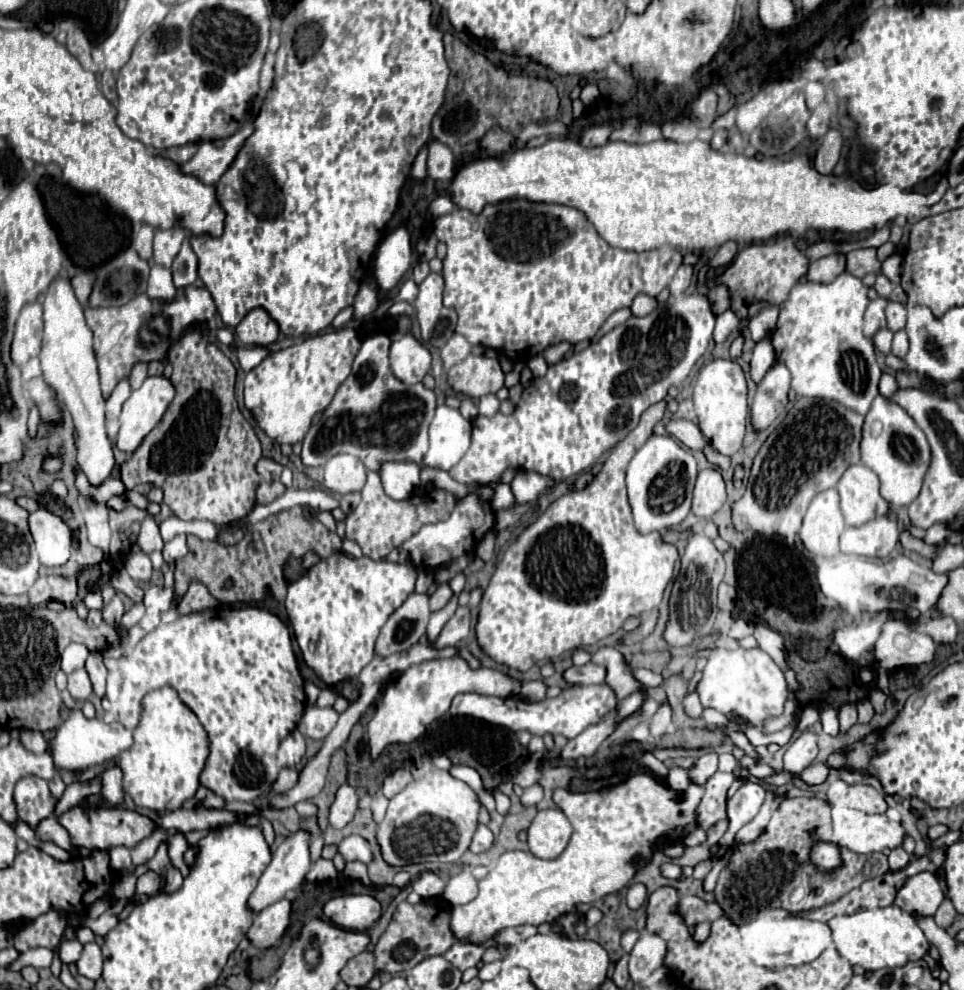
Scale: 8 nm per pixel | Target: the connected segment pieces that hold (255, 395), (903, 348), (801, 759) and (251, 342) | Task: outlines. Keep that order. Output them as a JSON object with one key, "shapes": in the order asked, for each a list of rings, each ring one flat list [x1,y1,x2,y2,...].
{"shapes":[[[350,326,305,339,266,356,244,380,246,408,252,412,258,426,278,444,304,440,314,416,332,402,338,386,348,378,360,350,358,332]],[[904,330,896,332,894,334,894,340,892,340,892,354,896,354,898,358,904,358,908,354,908,336]],[[802,732,796,736,796,740,790,742,788,750,784,752,784,770,786,772,802,772,806,766,812,764,812,760,818,754,816,736,812,732]],[[256,308,236,326,236,336,248,346,266,346,278,338,278,324,264,308]]]}

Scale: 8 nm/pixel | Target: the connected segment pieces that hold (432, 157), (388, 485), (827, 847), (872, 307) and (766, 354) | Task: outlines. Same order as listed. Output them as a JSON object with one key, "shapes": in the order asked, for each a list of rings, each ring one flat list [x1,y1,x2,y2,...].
{"shapes":[[[438,140,428,142,428,174,432,180,450,182,454,178,456,158,450,148]],[[386,460,380,464,380,478,390,498,406,500,420,486,420,464]],[[818,842,814,848,812,848,812,856,814,856,814,862,818,868,824,868,824,870,834,870,840,866,840,852,836,848,836,844,826,844,826,842]],[[876,298,868,304,866,308,866,314,864,314,864,334,866,336,874,336,874,332,878,332,880,328,886,326,886,316,884,316,884,310,886,310,886,304,890,300,888,298]],[[760,340,754,348,754,354,752,354,752,362,750,362,750,376,752,380,758,384,764,374,770,370,770,366,774,364,774,348,770,344,770,340]]]}

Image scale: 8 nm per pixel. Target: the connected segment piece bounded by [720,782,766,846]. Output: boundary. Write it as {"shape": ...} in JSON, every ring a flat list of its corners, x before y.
{"shape":[[756,782,744,784,728,800,728,820,730,820,730,828,728,828,728,832,720,840,722,846,734,844,736,832,758,814,758,810,764,804,764,800,766,800,766,788,760,786,760,784,756,784]]}

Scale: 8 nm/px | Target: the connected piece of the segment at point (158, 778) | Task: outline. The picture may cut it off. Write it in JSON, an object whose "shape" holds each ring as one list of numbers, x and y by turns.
{"shape":[[166,686,146,694,142,704,140,724,132,732,134,744,118,758,124,772,122,786,140,808,174,810,192,798,198,788,198,776,208,758,208,738,194,712,180,702,172,688]]}

